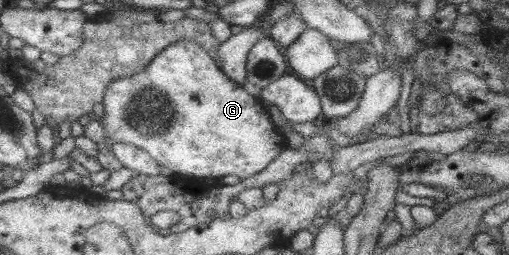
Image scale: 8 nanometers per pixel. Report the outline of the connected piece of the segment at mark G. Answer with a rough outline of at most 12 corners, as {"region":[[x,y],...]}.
{"region":[[194,40],[113,82],[105,143],[198,182],[287,148]]}

